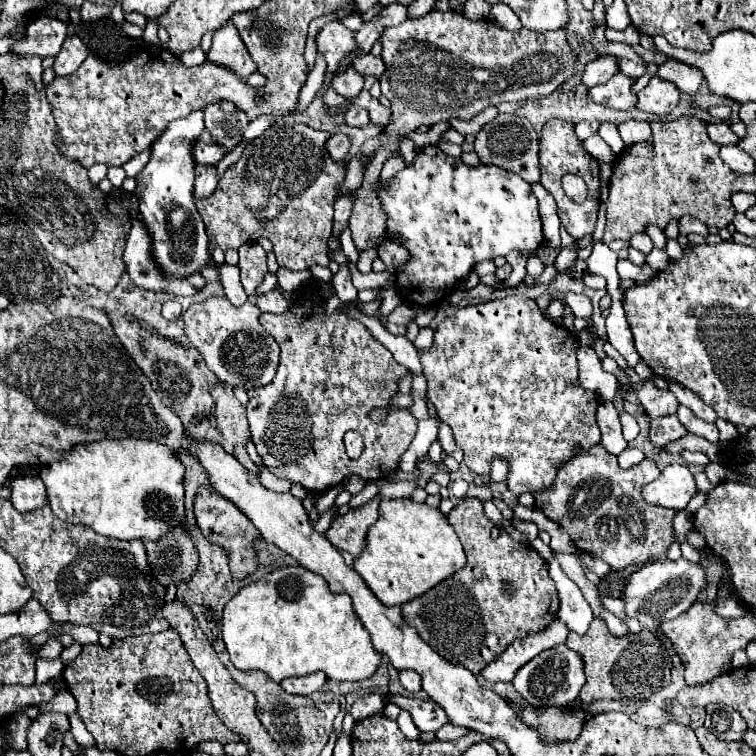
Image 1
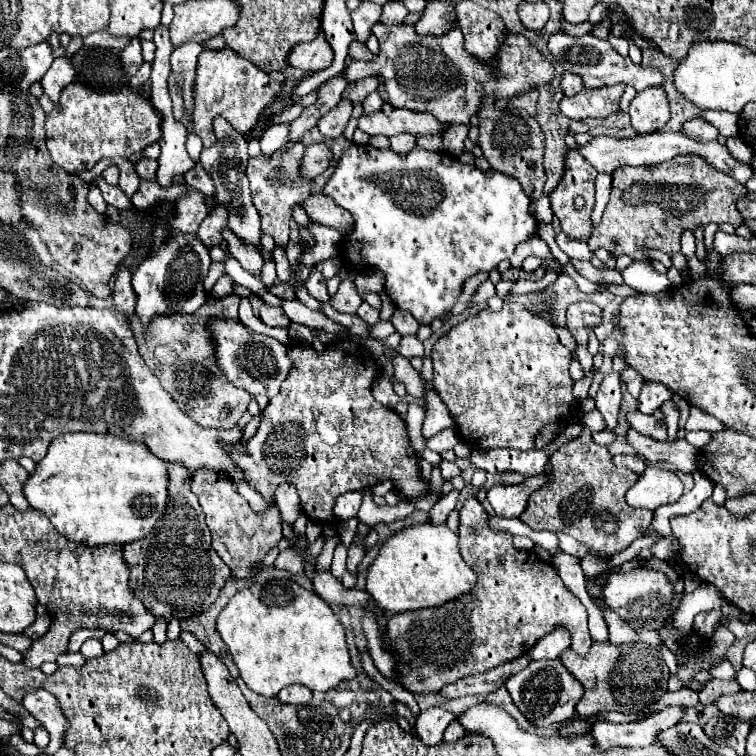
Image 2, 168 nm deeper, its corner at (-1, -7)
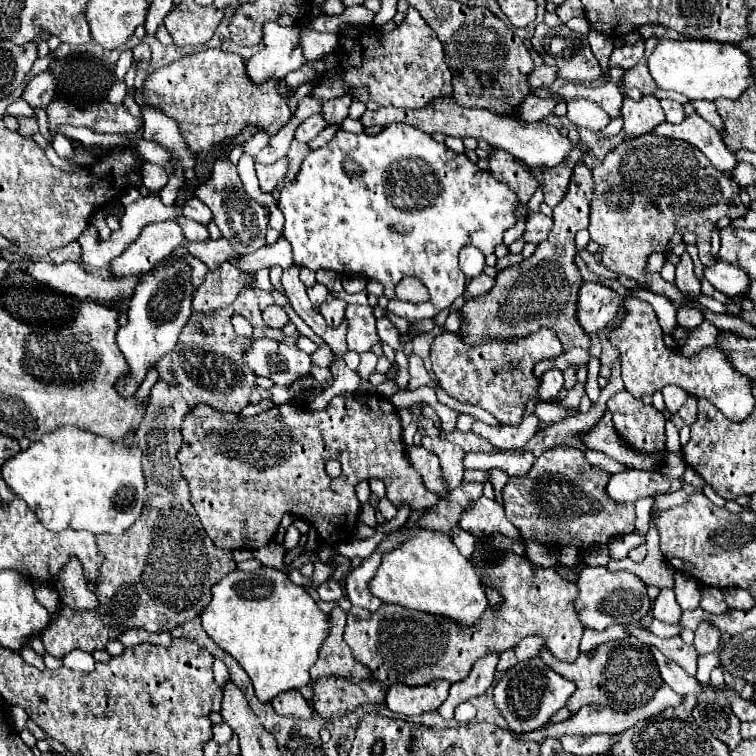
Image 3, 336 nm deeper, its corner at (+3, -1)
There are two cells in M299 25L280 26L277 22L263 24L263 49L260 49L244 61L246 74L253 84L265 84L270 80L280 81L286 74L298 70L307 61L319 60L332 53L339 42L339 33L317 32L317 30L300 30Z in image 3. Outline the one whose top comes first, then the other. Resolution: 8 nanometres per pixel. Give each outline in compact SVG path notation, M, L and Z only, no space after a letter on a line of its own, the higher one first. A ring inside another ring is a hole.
M273 21L263 24L263 49L244 61L246 74L253 84L265 84L270 80L280 81L289 72L296 71L306 64L307 60L299 44L300 29L299 25L280 26Z
M300 31L299 44L305 60L319 60L322 56L332 53L338 46L339 35L337 32Z

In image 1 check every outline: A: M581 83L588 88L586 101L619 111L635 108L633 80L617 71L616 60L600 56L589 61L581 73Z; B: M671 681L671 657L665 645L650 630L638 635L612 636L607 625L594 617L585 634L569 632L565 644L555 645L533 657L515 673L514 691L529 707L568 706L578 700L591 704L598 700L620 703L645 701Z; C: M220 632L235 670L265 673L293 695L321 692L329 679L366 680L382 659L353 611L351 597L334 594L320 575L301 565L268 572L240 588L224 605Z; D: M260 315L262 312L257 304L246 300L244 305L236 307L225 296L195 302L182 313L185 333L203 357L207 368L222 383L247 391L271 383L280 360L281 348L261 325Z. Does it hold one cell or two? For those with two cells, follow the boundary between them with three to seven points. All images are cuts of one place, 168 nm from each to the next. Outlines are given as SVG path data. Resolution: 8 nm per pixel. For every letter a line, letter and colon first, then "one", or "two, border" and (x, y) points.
A: two, border (617, 71), (606, 81), (588, 88)
B: two, border (565, 643), (582, 661), (585, 681), (580, 687), (578, 699)
C: two, border (328, 679), (321, 671), (315, 671), (302, 676), (289, 676), (279, 682)
D: one

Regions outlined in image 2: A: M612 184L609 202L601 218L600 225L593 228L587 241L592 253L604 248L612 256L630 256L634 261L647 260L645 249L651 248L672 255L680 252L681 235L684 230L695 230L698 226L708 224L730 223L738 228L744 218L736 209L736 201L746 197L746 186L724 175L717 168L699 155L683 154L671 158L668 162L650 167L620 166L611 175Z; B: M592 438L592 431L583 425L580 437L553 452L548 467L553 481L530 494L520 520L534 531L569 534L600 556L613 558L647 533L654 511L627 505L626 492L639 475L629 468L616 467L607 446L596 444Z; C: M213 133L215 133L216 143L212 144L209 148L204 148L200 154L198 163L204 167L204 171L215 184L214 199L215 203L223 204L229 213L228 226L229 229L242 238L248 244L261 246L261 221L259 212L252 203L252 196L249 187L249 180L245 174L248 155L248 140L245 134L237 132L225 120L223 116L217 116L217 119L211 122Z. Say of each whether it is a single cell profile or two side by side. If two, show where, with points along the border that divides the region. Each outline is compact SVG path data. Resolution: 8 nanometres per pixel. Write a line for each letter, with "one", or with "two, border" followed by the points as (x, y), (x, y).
A: one
B: one
C: one

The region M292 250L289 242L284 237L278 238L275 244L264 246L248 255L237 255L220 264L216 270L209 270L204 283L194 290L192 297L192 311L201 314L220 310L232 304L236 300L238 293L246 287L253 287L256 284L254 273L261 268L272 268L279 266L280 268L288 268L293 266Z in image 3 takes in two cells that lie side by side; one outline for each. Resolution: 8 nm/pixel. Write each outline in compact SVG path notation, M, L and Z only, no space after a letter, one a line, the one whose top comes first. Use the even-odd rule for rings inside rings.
M281 237L275 244L264 246L248 255L237 255L237 257L229 258L227 262L239 270L255 273L261 268L272 268L277 265L283 269L293 266L292 256L289 242Z
M223 262L216 270L209 270L204 283L194 290L192 311L201 314L220 310L232 304L238 293L256 284L254 273L239 270L230 262Z

